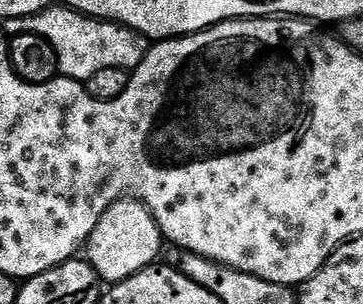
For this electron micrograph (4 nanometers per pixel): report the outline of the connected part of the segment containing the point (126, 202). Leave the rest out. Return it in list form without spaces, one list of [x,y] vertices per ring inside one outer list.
[[[121,198],[108,208],[108,212],[104,212],[100,224],[96,224],[84,247],[84,254],[90,266],[96,268],[103,283],[113,284],[128,280],[145,266],[155,265],[159,261],[158,253],[162,246],[164,239],[152,212],[148,212],[145,204],[134,198]]]

